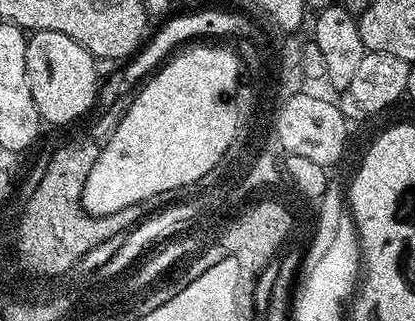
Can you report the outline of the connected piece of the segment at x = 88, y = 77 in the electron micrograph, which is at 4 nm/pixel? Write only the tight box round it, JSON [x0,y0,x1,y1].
[26,30,96,124]

